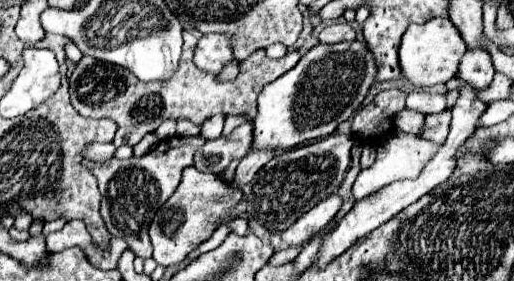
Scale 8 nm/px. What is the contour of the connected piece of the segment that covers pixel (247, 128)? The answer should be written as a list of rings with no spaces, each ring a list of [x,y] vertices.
[[[243,123],[229,135],[221,135],[219,139],[205,141],[203,147],[199,147],[195,155],[195,167],[199,171],[209,171],[209,173],[221,173],[233,159],[241,159],[249,147],[251,147],[251,137],[253,129],[251,123]]]

